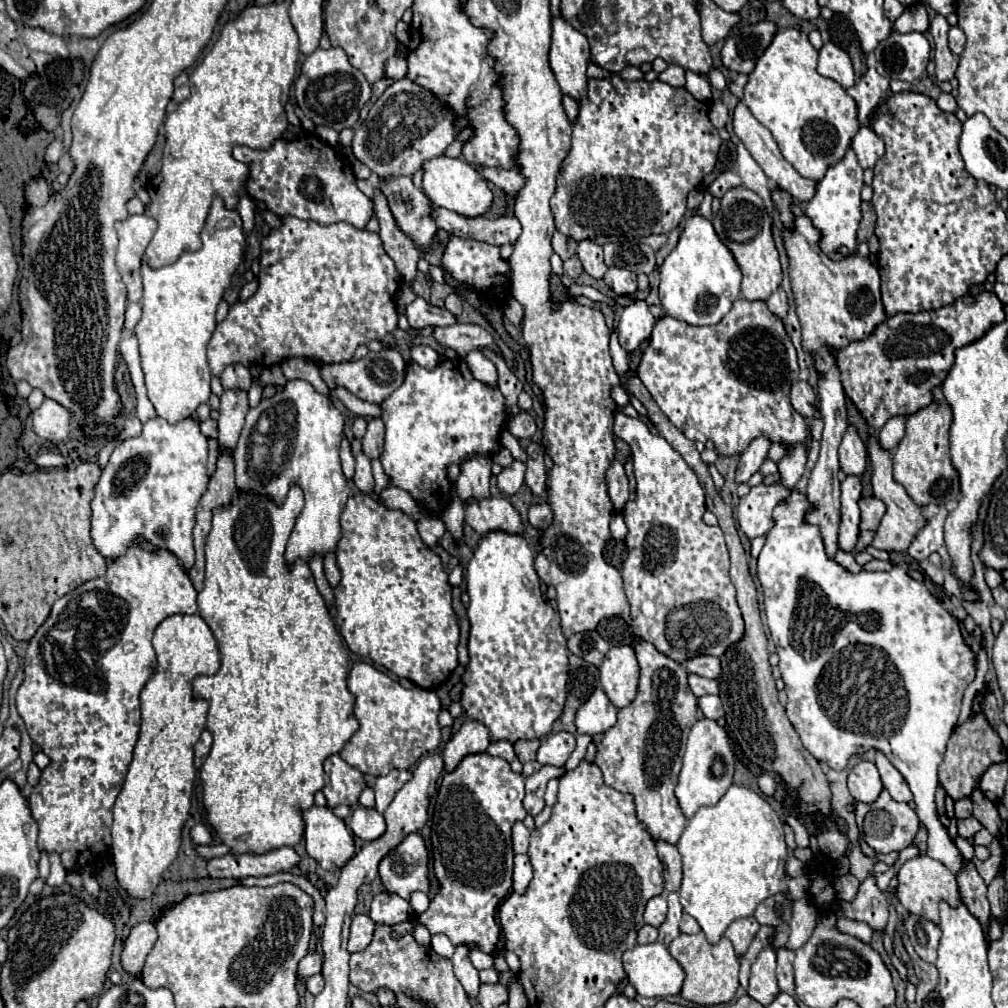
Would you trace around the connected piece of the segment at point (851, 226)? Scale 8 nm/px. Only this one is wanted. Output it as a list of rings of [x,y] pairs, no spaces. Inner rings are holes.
[[[850,148],[846,152],[846,156],[832,168],[828,168],[826,176],[818,182],[816,194],[810,202],[800,202],[800,206],[804,208],[806,216],[812,218],[814,226],[822,232],[822,240],[820,240],[820,248],[832,258],[832,260],[840,260],[842,256],[838,254],[840,246],[848,246],[850,252],[856,252],[856,230],[860,224],[860,190],[862,190],[864,182],[862,182],[862,168],[854,156],[854,150]]]

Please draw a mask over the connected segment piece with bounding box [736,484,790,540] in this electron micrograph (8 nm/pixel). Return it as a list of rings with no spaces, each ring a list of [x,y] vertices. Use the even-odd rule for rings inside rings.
[[[760,484],[750,488],[748,496],[740,498],[740,506],[736,510],[740,530],[750,540],[754,540],[756,536],[764,536],[768,528],[772,528],[772,508],[780,504],[780,500],[786,500],[788,492],[790,490],[782,484]]]

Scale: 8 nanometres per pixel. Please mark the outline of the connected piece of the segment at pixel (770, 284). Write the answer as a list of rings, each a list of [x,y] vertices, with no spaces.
[[[738,186],[724,194],[722,208],[712,220],[718,238],[728,246],[732,252],[740,272],[742,272],[742,294],[746,300],[768,300],[768,296],[780,286],[782,282],[782,268],[778,250],[772,238],[772,218],[768,216],[762,200],[752,190]]]

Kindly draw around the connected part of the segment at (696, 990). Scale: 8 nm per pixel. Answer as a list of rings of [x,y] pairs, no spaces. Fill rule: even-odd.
[[[702,932],[690,936],[690,934],[680,934],[676,940],[672,940],[670,944],[670,954],[674,960],[678,960],[678,964],[682,966],[682,970],[686,972],[684,978],[684,986],[682,986],[682,998],[686,998],[688,1002],[700,1004],[700,1006],[714,1006],[714,1004],[724,1004],[730,1002],[738,990],[738,956],[734,954],[732,942],[728,938],[720,938],[720,942],[716,946],[708,944],[708,940],[704,938]]]

